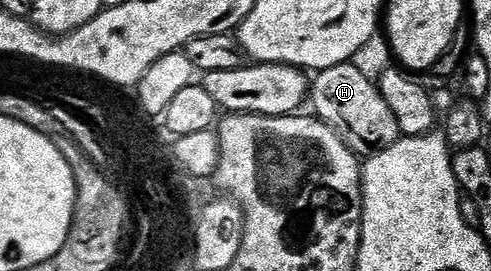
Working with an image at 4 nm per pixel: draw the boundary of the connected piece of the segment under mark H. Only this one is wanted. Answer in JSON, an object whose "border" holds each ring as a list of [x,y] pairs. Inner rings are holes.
{"border":[[[347,62],[321,69],[315,75],[318,77],[313,77],[308,96],[312,104],[314,100],[315,109],[313,108],[313,111],[321,119],[327,122],[337,122],[347,133],[350,131],[356,139],[371,144],[371,149],[381,150],[399,140],[402,136],[401,128],[398,125],[396,114],[381,92],[379,85],[373,79],[370,81],[356,65],[357,63]]]}

